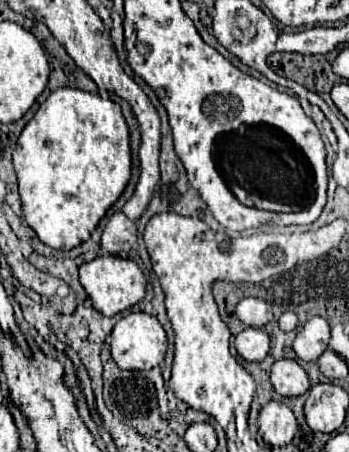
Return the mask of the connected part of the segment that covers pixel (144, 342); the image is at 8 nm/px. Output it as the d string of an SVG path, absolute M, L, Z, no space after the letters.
M131 312L123 316L111 332L111 356L123 370L151 370L163 362L167 352L167 334L159 320L145 312Z

